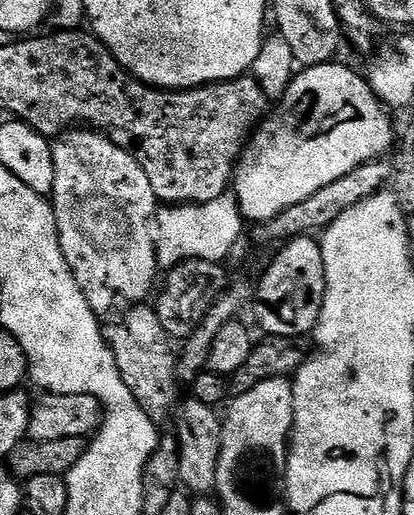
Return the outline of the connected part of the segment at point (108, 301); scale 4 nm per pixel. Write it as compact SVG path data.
M74 126L68 132L61 133L52 141L53 145L53 161L55 162L55 186L51 203L53 213L55 214L55 222L57 223L57 233L59 234L59 246L63 250L63 258L67 262L67 266L71 270L71 274L75 278L75 282L79 286L79 290L89 299L91 310L96 312L98 317L105 318L108 312L113 312L116 308L120 310L128 309L130 306L140 305L145 295L149 291L152 293L153 279L156 278L157 272L159 276L159 265L157 263L157 241L155 232L151 225L154 223L159 201L155 190L151 190L151 181L147 178L147 174L143 174L143 166L139 166L139 162L127 150L123 150L115 142L109 140L108 135L102 134L96 130L90 130L85 126Z

